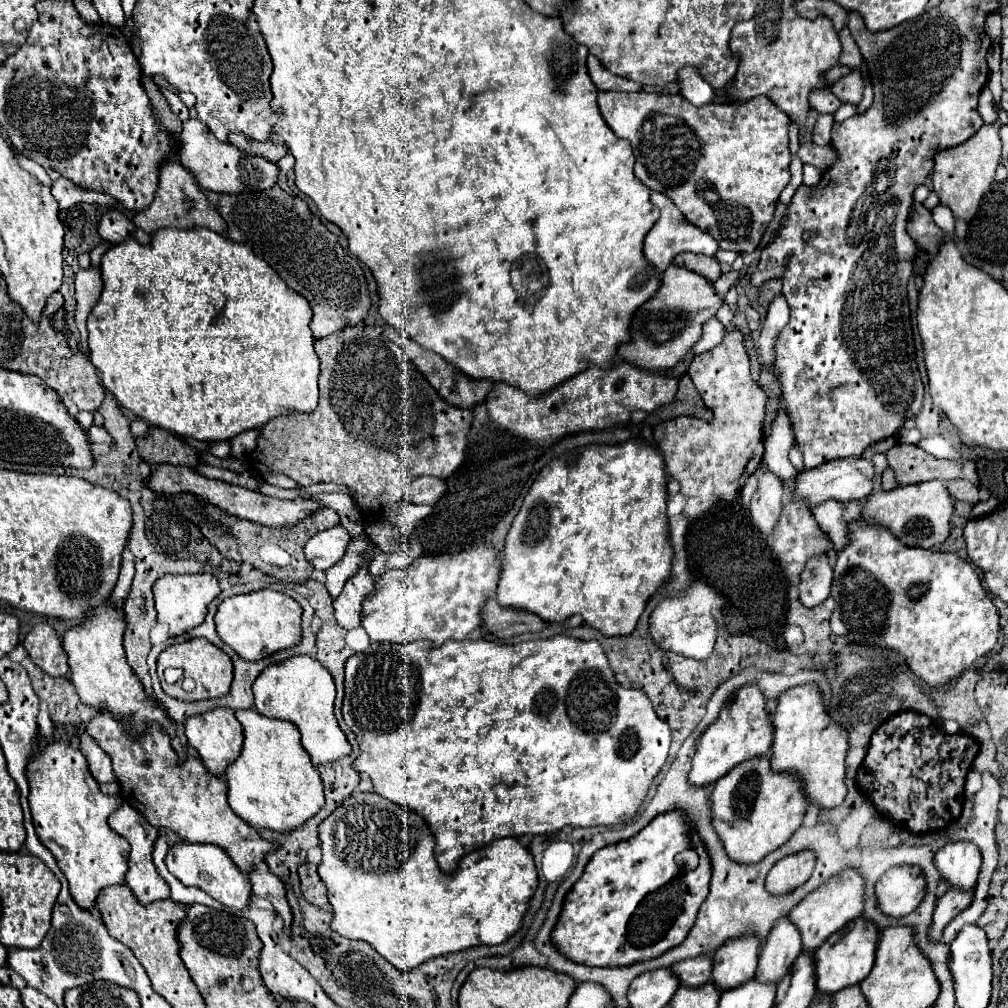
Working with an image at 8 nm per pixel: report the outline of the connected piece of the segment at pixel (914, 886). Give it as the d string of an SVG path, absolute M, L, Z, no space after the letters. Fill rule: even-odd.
M899 864L889 868L877 882L879 906L889 916L913 912L927 894L927 880L919 866Z

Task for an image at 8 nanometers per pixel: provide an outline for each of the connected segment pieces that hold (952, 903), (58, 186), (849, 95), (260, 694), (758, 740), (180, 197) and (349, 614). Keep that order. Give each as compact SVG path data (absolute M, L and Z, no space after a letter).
M951 888L947 890L947 894L943 898L939 898L937 908L935 908L935 916L933 916L933 926L931 926L931 940L937 940L937 936L941 936L945 924L949 924L951 918L955 918L959 912L963 912L965 908L971 906L975 896L975 888L971 890L961 890L961 888Z
M59 178L51 184L51 192L59 202L59 208L69 208L79 202L85 202L85 190L69 182L67 178Z
M853 70L851 74L843 76L839 82L831 86L831 92L847 104L859 104L863 98L863 76L859 70Z
M309 654L291 656L283 662L267 666L253 682L255 708L263 716L293 722L301 732L301 744L309 752L313 764L327 764L351 752L351 746L333 716L335 682L331 672Z
M755 684L741 686L731 698L725 700L717 720L705 730L699 740L697 752L693 756L693 766L689 772L689 782L695 786L701 784L715 784L725 772L733 766L749 760L757 754L769 754L773 746L773 724L765 710L767 698Z
M179 162L173 164L165 164L165 168L159 170L159 186L155 192L155 198L151 202L149 208L141 210L135 214L133 222L153 234L159 228L165 226L175 226L175 228L189 228L189 226L205 226L209 230L215 230L219 234L225 234L225 222L221 220L219 212L207 202L207 198L203 196L203 192L197 188L195 180L185 172L185 168Z
M365 564L365 568L361 568L361 572L357 572L353 578L347 580L343 592L333 602L335 620L343 628L351 630L351 628L359 626L359 622L361 622L361 604L375 590L373 584L375 582L373 582L373 578L367 572L367 564Z

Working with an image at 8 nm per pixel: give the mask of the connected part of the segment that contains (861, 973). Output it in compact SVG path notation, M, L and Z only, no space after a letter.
M863 916L845 924L839 932L829 936L815 952L815 968L817 968L817 990L837 992L849 984L859 984L873 968L875 950L879 942L879 930L873 922L865 920Z

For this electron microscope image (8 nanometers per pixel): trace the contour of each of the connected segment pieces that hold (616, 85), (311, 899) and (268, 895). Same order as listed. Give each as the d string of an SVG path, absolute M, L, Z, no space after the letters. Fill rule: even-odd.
M589 54L587 58L587 68L589 68L589 76L593 78L595 86L599 90L619 90L619 92L635 92L635 90L641 90L641 84L639 82L633 82L629 78L621 78L613 72L609 72L597 56Z
M301 864L299 866L299 880L301 880L301 894L309 904L315 904L323 910L329 910L327 902L327 892L325 886L321 884L321 878L315 874L317 866L315 864Z
M255 868L249 874L249 878L251 878L251 884L253 884L253 894L271 902L275 912L283 918L285 932L289 934L291 922L293 922L293 914L291 914L289 902L285 898L285 888L283 888L281 880L275 874L271 874L269 870L265 870L265 868Z

